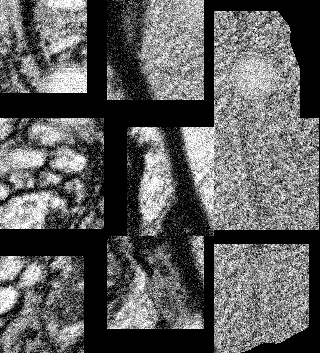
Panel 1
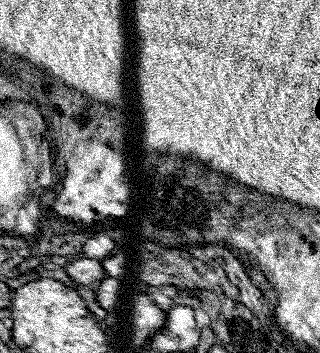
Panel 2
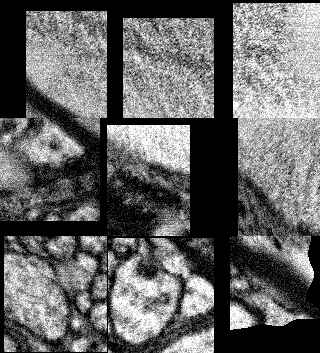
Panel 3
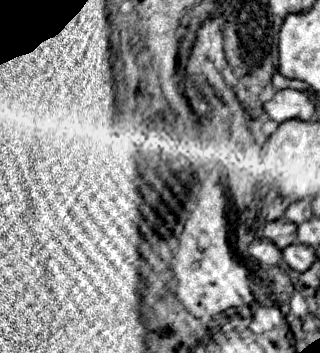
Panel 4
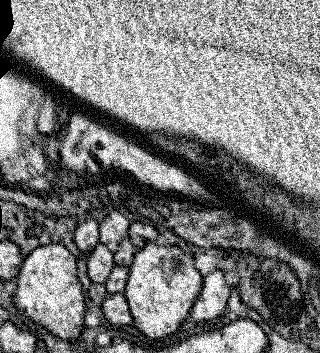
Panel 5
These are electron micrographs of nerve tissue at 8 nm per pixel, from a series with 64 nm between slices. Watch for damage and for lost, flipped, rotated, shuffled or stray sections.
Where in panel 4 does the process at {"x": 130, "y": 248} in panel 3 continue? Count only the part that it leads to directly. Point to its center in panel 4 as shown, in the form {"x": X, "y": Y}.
{"x": 273, "y": 207}

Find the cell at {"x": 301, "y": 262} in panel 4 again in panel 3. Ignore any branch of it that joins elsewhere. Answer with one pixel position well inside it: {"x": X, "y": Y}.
{"x": 63, "y": 245}

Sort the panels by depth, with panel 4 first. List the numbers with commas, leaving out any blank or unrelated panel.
4, 2, 5, 1, 3

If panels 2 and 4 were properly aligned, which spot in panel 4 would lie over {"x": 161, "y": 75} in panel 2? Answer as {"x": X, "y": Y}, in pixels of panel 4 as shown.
{"x": 71, "y": 225}

